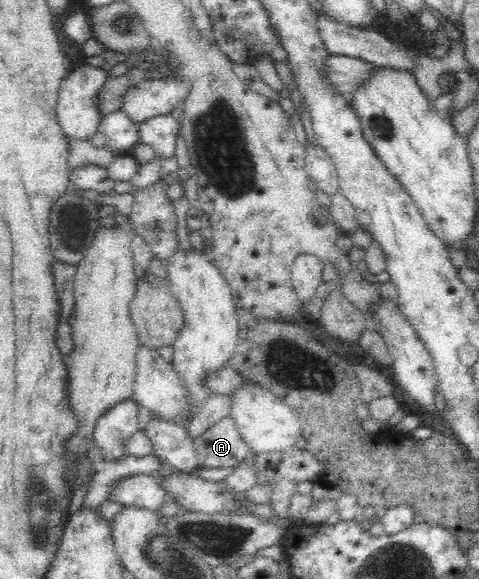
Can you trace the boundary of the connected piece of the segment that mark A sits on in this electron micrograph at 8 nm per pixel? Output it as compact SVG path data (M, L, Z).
M232 416L193 439L197 460L204 468L234 468L251 453Z

